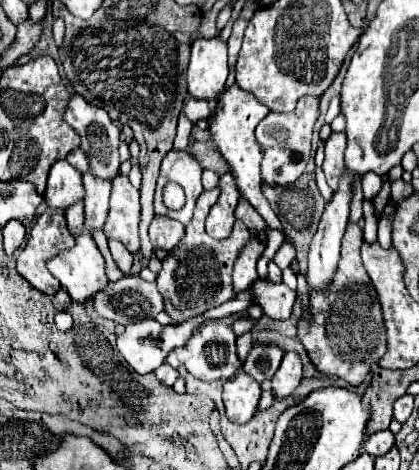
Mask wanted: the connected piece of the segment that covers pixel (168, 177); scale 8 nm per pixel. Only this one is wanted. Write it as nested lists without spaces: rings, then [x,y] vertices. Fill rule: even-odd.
[[[171,150],[164,157],[160,166],[160,177],[156,183],[154,196],[154,207],[156,207],[156,215],[168,215],[178,219],[182,225],[188,225],[192,219],[192,211],[196,205],[198,195],[202,193],[202,183],[200,183],[200,175],[202,175],[202,167],[190,157],[185,151]],[[174,181],[178,183],[184,193],[186,193],[186,205],[180,211],[170,213],[172,209],[168,209],[162,201],[162,189],[165,182]]]

